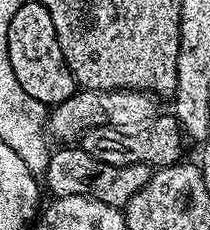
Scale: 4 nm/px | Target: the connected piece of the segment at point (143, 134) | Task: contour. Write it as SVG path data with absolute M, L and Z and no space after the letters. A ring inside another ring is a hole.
M157 113L156 117L142 124L122 124L121 126L103 126L88 130L79 139L79 149L93 154L98 160L115 166L126 164L146 164L153 168L175 166L185 157L184 142L186 135L180 129L179 122L171 113Z

